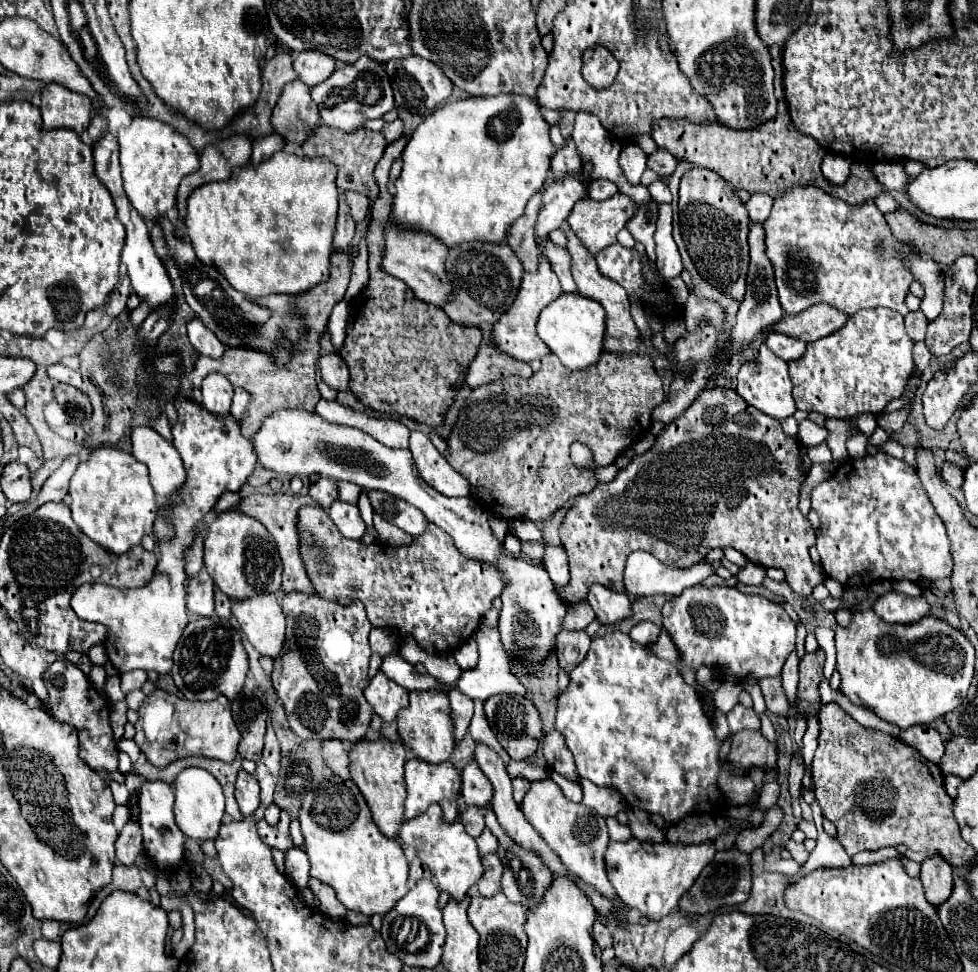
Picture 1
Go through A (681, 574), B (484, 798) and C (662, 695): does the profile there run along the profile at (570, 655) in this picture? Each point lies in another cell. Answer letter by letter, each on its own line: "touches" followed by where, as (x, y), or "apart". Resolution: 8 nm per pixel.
A: apart
B: apart
C: touches (584, 657)

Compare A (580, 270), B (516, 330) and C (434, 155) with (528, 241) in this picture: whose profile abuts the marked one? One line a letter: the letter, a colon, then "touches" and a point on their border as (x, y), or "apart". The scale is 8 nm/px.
A: apart
B: touches (537, 263)
C: touches (521, 215)

